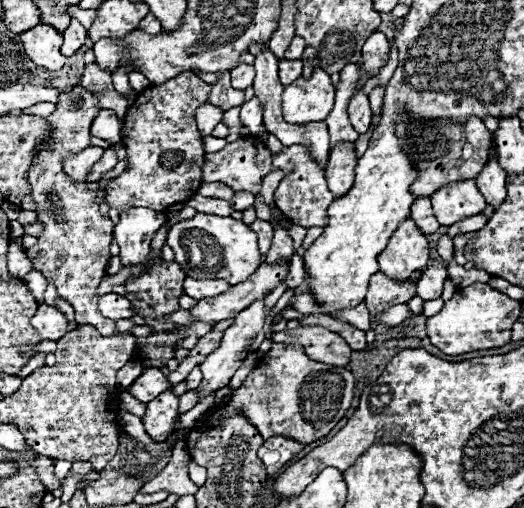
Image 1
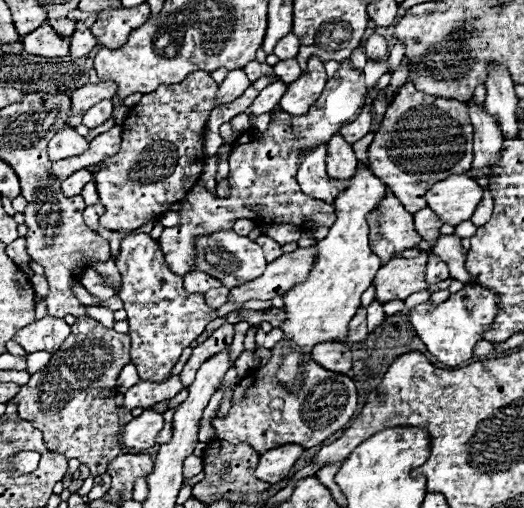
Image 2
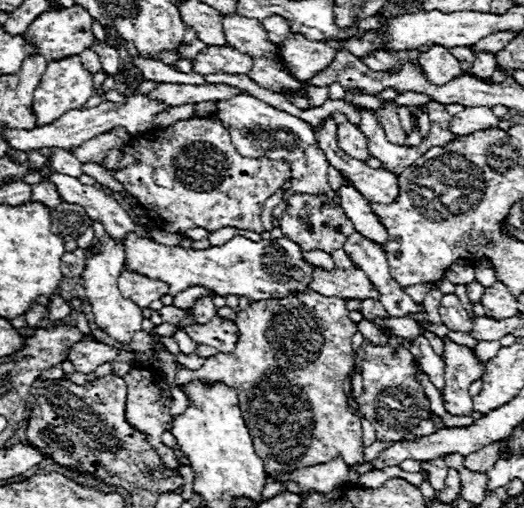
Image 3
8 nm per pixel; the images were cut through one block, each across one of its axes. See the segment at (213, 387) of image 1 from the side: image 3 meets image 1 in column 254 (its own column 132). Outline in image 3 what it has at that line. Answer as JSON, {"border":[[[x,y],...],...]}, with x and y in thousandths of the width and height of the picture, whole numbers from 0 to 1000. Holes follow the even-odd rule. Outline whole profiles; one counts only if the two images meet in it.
{"border":[[[176,437],[176,449],[179,449],[179,472],[176,480],[168,484],[164,492],[164,524],[160,524],[160,535],[153,539],[156,547],[156,563],[164,571],[164,583],[168,583],[168,594],[176,602],[176,614],[179,614],[179,626],[183,626],[183,638],[206,657],[214,661],[218,669],[225,673],[237,673],[244,677],[252,657],[271,650],[271,610],[244,587],[237,587],[225,571],[225,543],[229,535],[237,531],[237,520],[240,520],[240,500],[237,500],[237,484],[229,472],[218,472],[206,465],[206,457],[198,453],[198,445],[191,437]],[[179,480],[191,480],[191,492],[187,500],[176,500],[176,484]]]}

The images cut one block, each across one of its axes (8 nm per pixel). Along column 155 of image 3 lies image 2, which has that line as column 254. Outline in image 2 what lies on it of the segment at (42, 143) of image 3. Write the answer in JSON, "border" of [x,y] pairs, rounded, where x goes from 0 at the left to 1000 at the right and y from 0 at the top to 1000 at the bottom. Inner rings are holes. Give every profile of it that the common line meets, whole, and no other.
{"border":[[[519,161],[515,169],[508,169],[492,185],[492,193],[481,201],[481,209],[477,209],[473,220],[481,228],[496,228],[504,220],[519,220],[534,205],[534,193],[542,189],[542,181],[546,181],[546,165],[542,161]]]}

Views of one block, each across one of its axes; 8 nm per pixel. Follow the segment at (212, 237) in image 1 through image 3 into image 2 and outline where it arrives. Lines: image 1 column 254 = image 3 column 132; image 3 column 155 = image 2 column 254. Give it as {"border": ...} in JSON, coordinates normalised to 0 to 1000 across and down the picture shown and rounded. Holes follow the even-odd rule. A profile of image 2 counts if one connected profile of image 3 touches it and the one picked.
{"border":[[[420,453],[408,461],[374,465],[370,492],[374,492],[370,531],[416,547],[431,567],[447,567],[492,547],[508,528],[500,488],[489,476],[481,476],[473,465],[454,465],[447,453]]]}

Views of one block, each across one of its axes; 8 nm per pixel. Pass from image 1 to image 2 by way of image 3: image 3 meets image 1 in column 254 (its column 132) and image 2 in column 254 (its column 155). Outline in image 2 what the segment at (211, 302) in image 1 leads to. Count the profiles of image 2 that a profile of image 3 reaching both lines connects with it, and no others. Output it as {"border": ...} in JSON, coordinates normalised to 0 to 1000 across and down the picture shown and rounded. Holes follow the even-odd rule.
{"border":[[[599,484],[538,500],[534,508],[508,524],[508,535],[496,547],[469,555],[466,563],[443,567],[435,579],[435,594],[466,598],[473,591],[519,591],[523,583],[538,583],[561,559],[580,555],[588,547],[599,504],[603,504]]]}

